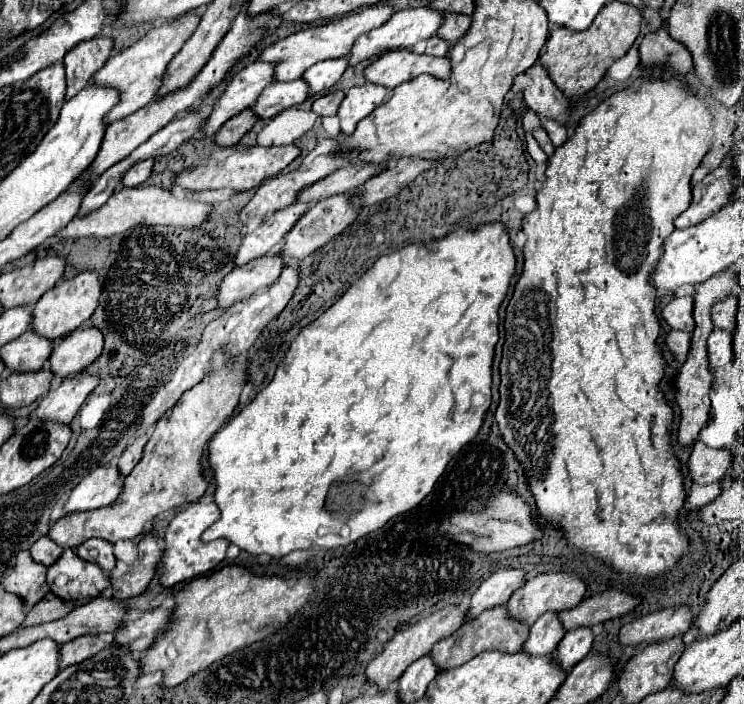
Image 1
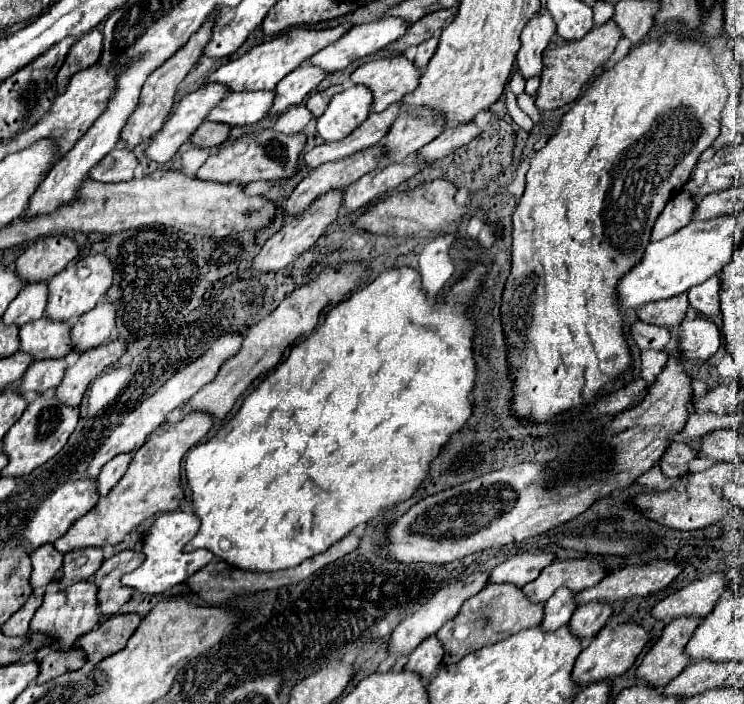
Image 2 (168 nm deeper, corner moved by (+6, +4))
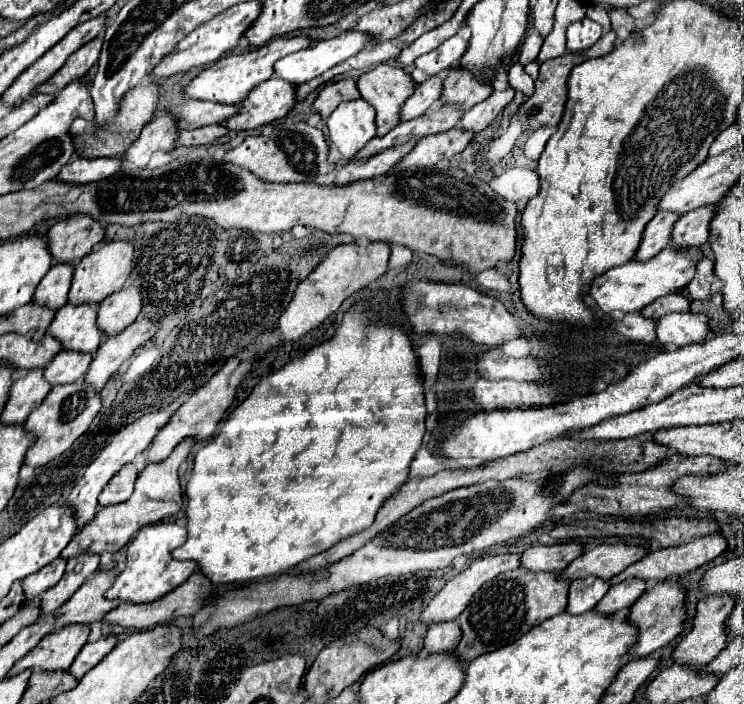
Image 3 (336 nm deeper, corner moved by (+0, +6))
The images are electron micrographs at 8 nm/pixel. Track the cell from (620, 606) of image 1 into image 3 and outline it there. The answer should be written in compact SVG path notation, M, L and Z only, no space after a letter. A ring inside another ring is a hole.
M711 534L711 536L703 536L703 538L695 538L687 544L681 544L681 546L675 546L675 548L661 548L657 552L651 552L647 554L645 558L641 558L639 562L631 564L627 570L623 570L623 574L617 574L615 578L609 580L609 584L619 584L623 580L629 580L629 578L639 578L639 580L657 580L657 582L663 582L663 580L673 580L677 576L683 576L699 566L703 566L705 562L717 558L721 552L725 550L725 540L719 536L719 534Z

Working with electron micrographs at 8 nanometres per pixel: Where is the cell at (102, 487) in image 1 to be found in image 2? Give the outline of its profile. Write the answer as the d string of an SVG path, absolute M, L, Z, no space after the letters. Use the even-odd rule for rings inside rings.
M83 478L83 480L75 480L75 482L67 482L63 484L57 492L53 492L39 508L37 512L33 514L31 522L27 524L25 532L23 532L23 548L27 552L33 552L37 550L39 546L45 546L45 544L53 544L57 538L61 538L69 526L79 520L85 512L89 512L99 500L99 494L97 494L97 482L91 482L89 478Z

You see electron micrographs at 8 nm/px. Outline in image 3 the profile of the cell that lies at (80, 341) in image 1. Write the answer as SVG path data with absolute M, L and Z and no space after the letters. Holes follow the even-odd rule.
M135 286L121 288L99 304L97 326L105 338L121 334L139 314L141 296Z

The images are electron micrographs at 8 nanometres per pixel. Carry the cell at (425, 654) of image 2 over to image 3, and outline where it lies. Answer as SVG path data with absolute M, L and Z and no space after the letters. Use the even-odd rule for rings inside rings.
M441 622L427 630L425 636L425 650L429 654L441 654L455 650L455 644L459 644L459 626L457 622Z

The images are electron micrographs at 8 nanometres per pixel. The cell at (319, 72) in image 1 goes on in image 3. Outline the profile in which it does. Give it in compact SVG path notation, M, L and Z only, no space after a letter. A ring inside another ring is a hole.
M271 78L259 84L259 88L255 88L255 92L251 92L251 96L243 100L243 104L239 104L239 114L227 120L225 126L231 132L253 130L263 124L285 118L295 104L297 86L281 78Z

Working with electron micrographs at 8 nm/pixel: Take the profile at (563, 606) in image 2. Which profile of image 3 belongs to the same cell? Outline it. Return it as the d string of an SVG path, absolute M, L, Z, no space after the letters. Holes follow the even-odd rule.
M595 576L571 582L565 612L583 614L583 612L591 610L597 604L597 600L601 600L607 594L607 590L609 590L609 584L601 578L595 578Z

